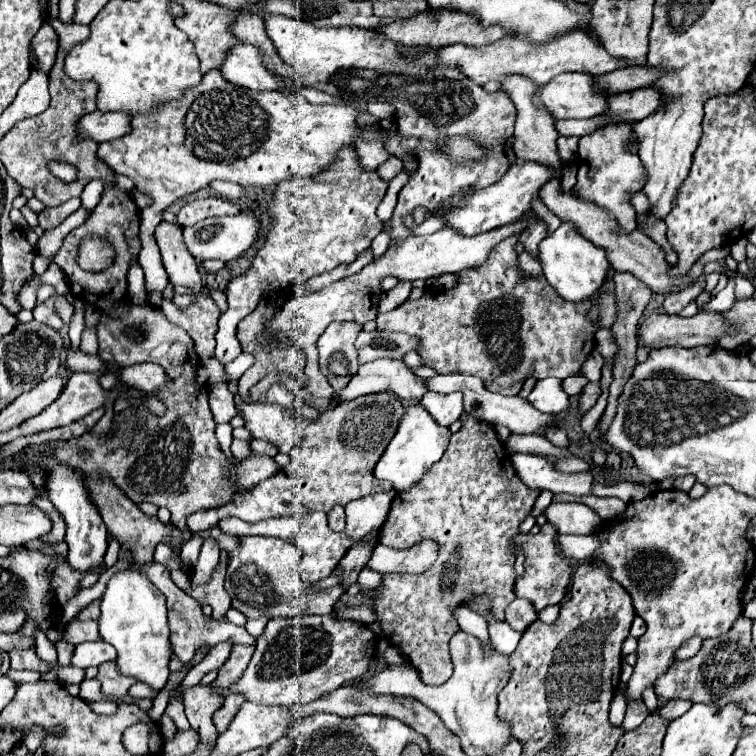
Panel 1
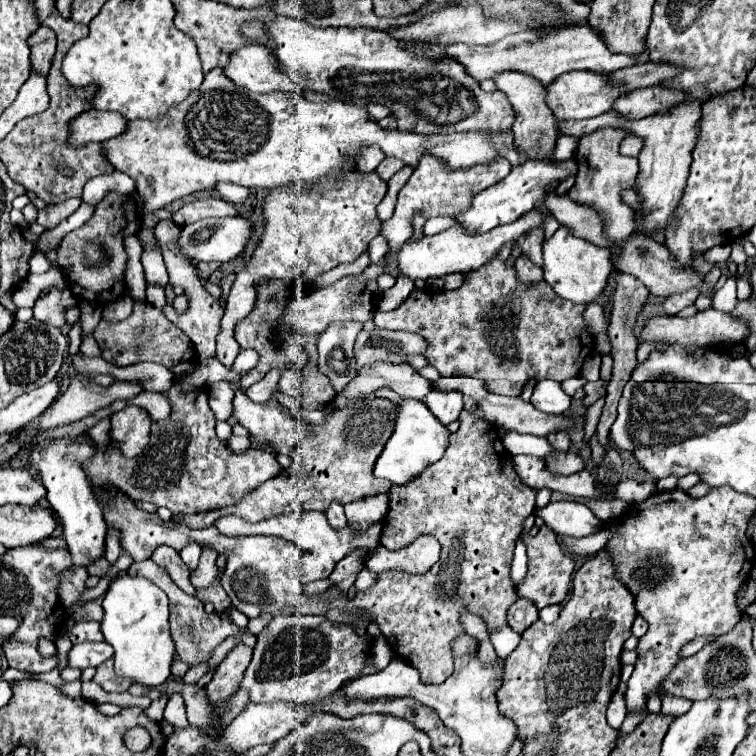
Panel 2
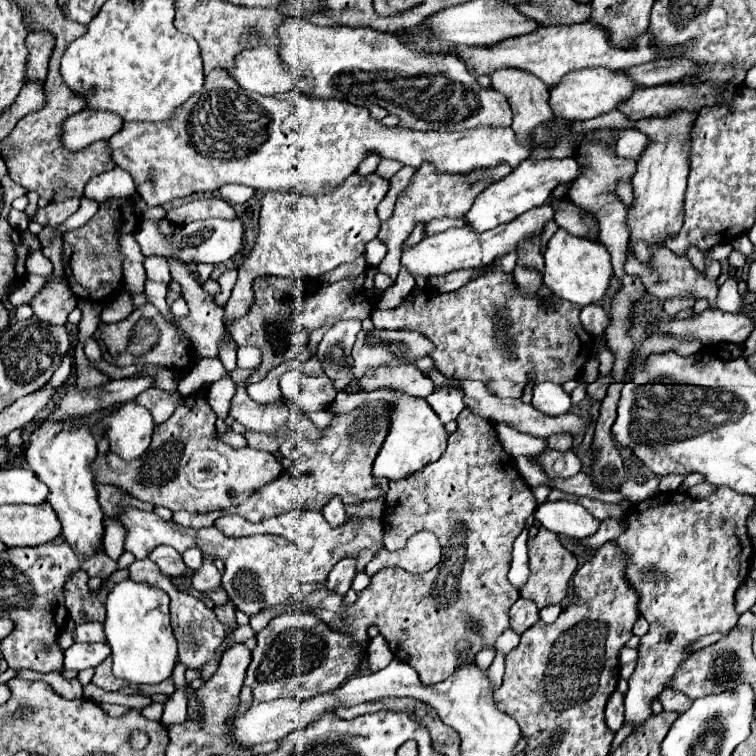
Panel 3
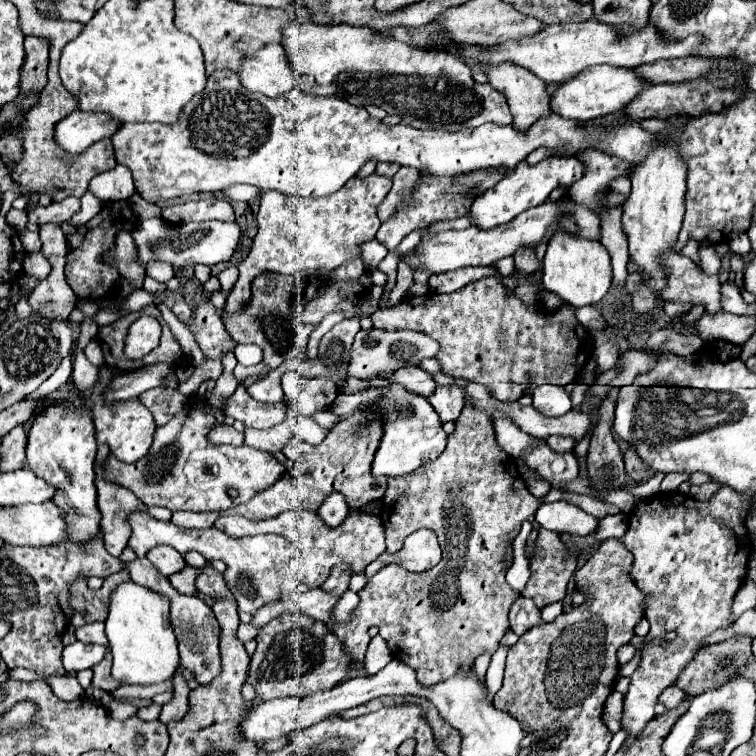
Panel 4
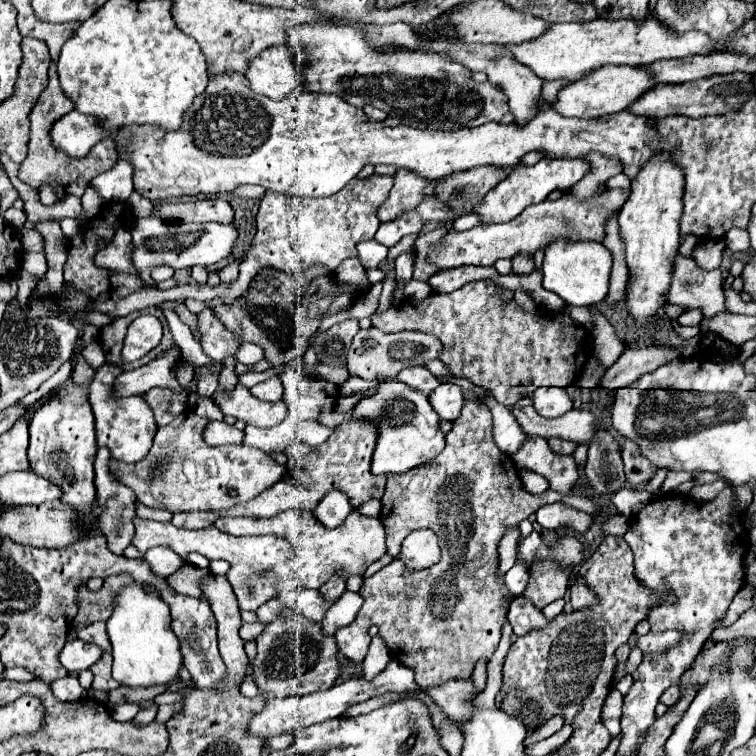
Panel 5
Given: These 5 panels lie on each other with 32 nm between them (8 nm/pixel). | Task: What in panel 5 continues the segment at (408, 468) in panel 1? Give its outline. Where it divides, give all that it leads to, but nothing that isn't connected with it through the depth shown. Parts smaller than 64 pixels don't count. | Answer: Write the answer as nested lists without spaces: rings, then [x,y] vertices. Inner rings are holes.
[[[398,380],[382,382],[374,394],[364,396],[354,408],[352,408],[352,420],[368,420],[378,422],[380,434],[376,440],[374,456],[372,456],[372,474],[398,474],[408,472],[416,468],[418,464],[424,464],[432,460],[438,452],[444,448],[444,434],[438,426],[438,416],[428,402],[428,396],[422,392],[416,392],[414,388],[408,388],[406,384],[400,384]]]

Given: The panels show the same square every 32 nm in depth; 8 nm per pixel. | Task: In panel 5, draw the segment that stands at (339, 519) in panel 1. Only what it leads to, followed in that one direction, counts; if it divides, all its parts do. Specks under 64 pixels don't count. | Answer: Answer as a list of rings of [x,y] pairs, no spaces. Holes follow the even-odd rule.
[[[333,490],[328,492],[328,496],[324,496],[324,500],[320,500],[312,514],[316,514],[316,520],[320,520],[320,524],[324,524],[326,528],[336,528],[352,510],[354,508],[348,496],[344,496],[344,492]]]

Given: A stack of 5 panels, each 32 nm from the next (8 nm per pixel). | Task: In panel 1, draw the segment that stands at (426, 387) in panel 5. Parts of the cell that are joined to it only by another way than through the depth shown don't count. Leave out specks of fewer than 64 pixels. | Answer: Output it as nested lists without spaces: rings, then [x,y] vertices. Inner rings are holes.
[[[374,360],[370,364],[360,366],[358,374],[348,382],[348,386],[334,394],[340,400],[354,400],[364,394],[392,390],[402,400],[422,400],[428,392],[424,384],[420,384],[420,376],[412,372],[400,360]]]

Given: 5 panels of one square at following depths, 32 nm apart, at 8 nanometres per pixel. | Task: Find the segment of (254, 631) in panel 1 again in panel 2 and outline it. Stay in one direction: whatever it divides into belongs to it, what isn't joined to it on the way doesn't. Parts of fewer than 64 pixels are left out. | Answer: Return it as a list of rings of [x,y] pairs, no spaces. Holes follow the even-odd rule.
[[[260,614],[260,616],[256,616],[256,618],[250,618],[248,630],[250,630],[254,636],[258,636],[268,622],[270,622],[270,614]]]

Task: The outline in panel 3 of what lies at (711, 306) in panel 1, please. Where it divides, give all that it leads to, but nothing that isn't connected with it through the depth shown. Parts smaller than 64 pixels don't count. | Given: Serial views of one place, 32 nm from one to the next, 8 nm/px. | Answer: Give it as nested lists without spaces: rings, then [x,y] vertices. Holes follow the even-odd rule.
[[[728,278],[728,280],[726,280],[722,286],[720,286],[720,296],[718,296],[718,310],[732,312],[732,314],[740,314],[740,310],[742,310],[742,296],[738,294],[736,280]]]

